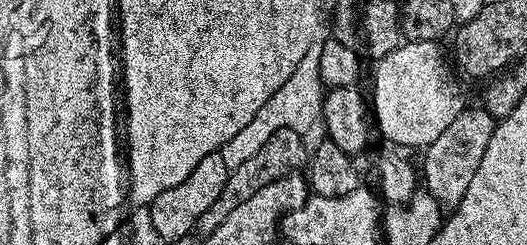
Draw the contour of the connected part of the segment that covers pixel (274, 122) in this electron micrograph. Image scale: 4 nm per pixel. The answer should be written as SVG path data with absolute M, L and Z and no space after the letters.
M312 42L310 48L306 48L306 56L298 60L298 68L290 72L290 80L286 80L286 84L282 84L282 88L278 88L278 92L274 92L274 96L270 96L270 100L266 100L262 108L258 108L258 116L254 116L254 120L250 120L250 124L246 124L246 128L242 128L238 136L226 140L226 144L218 153L229 171L238 168L238 164L244 163L245 160L250 160L250 156L256 155L262 149L262 144L266 144L270 136L274 136L274 132L282 128L307 132L315 122L317 125L321 121L326 93L324 81L318 72L318 60L321 56L321 43Z

